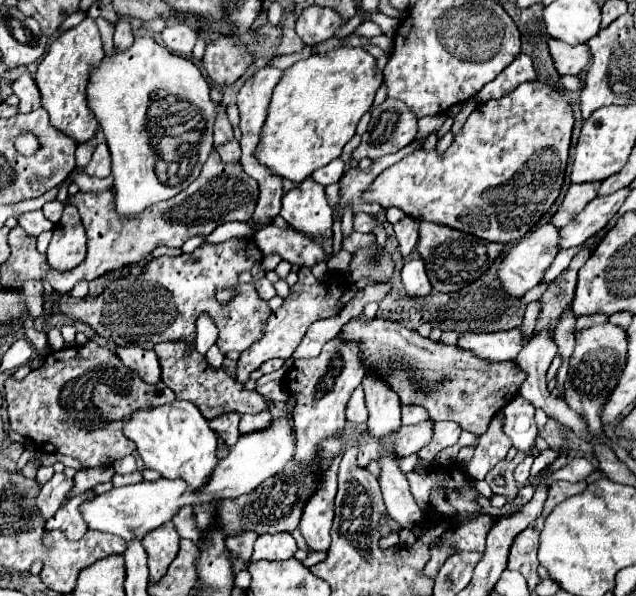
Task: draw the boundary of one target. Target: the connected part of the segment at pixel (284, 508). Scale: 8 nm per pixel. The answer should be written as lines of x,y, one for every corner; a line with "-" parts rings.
293,460
285,466
283,472
267,478
267,482
261,484
251,494
239,496
235,500
223,500
223,506
219,506
221,508
219,516
221,516
223,528
225,528
227,536
235,534
235,532
243,532
243,530
257,530
259,534
293,532
299,524
303,504
313,494
313,490
315,490
315,474

